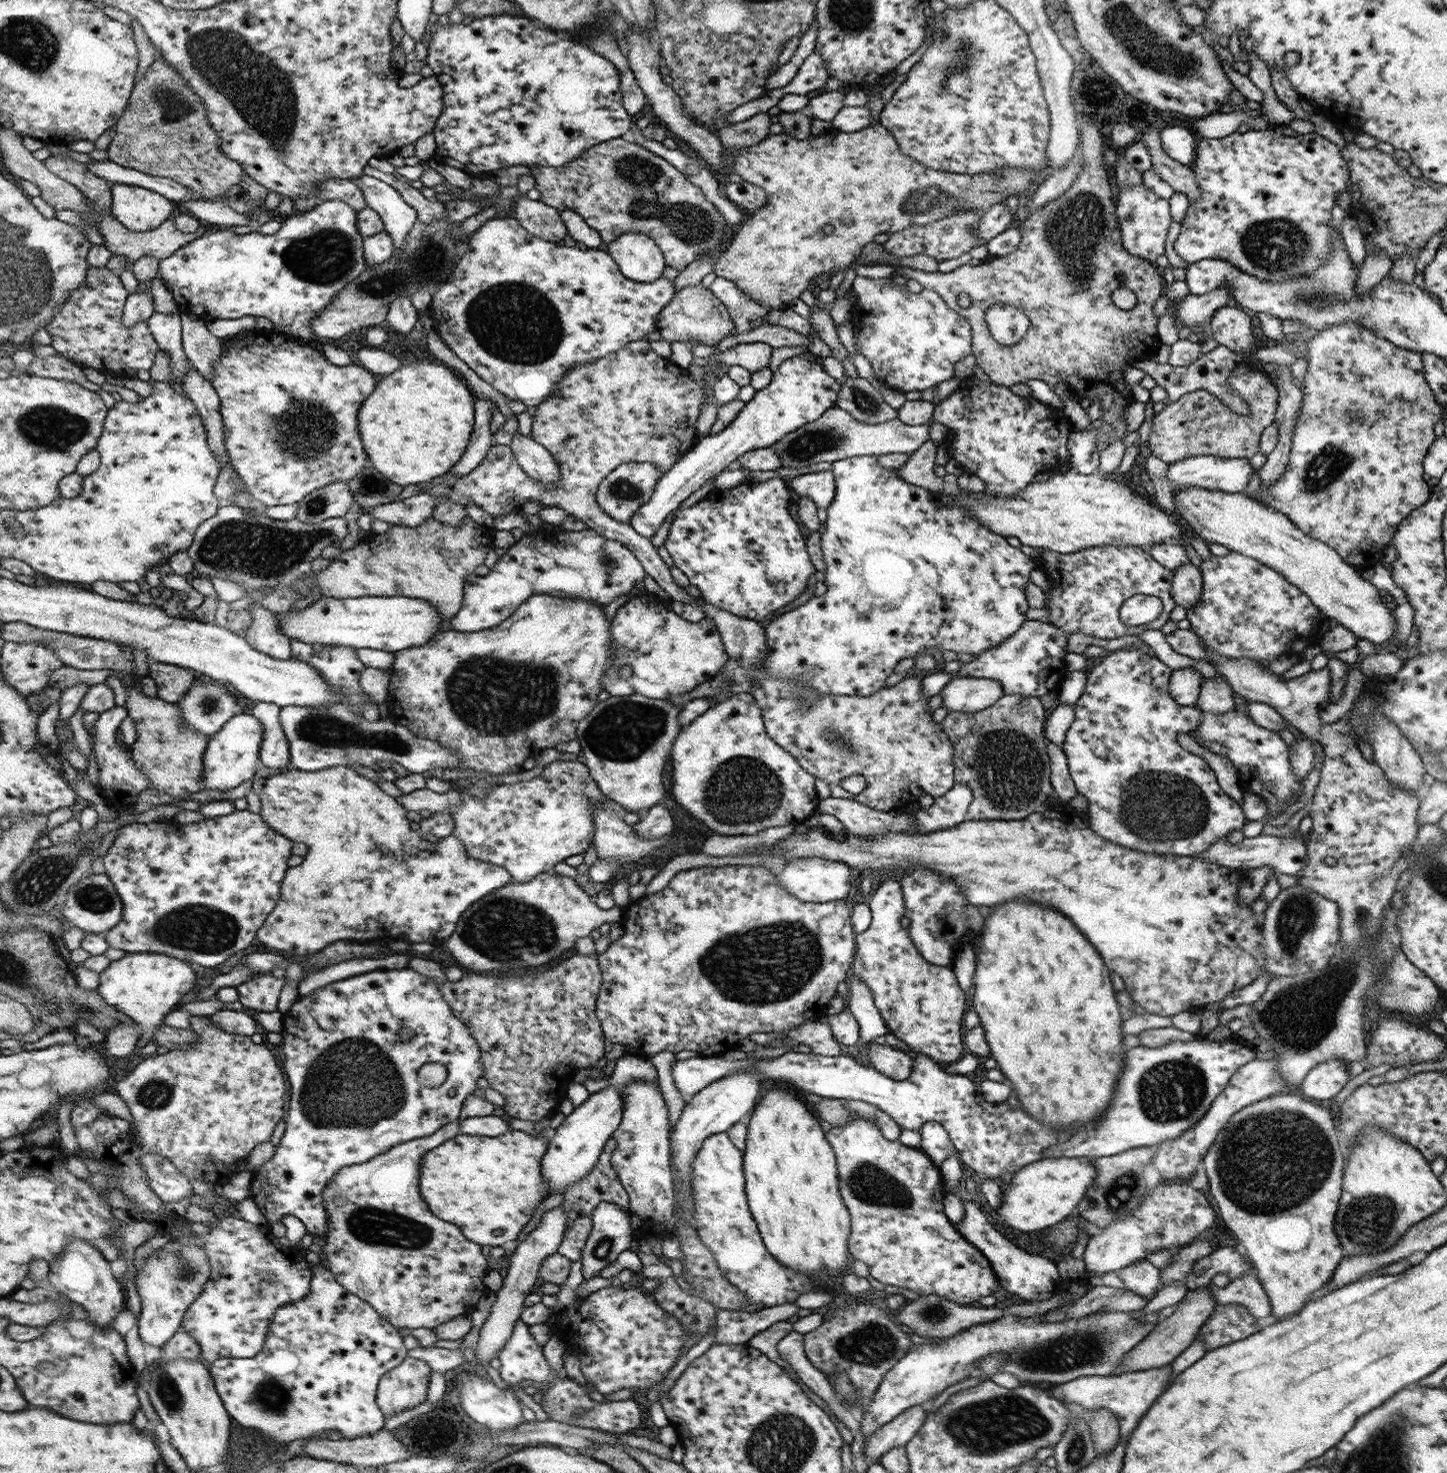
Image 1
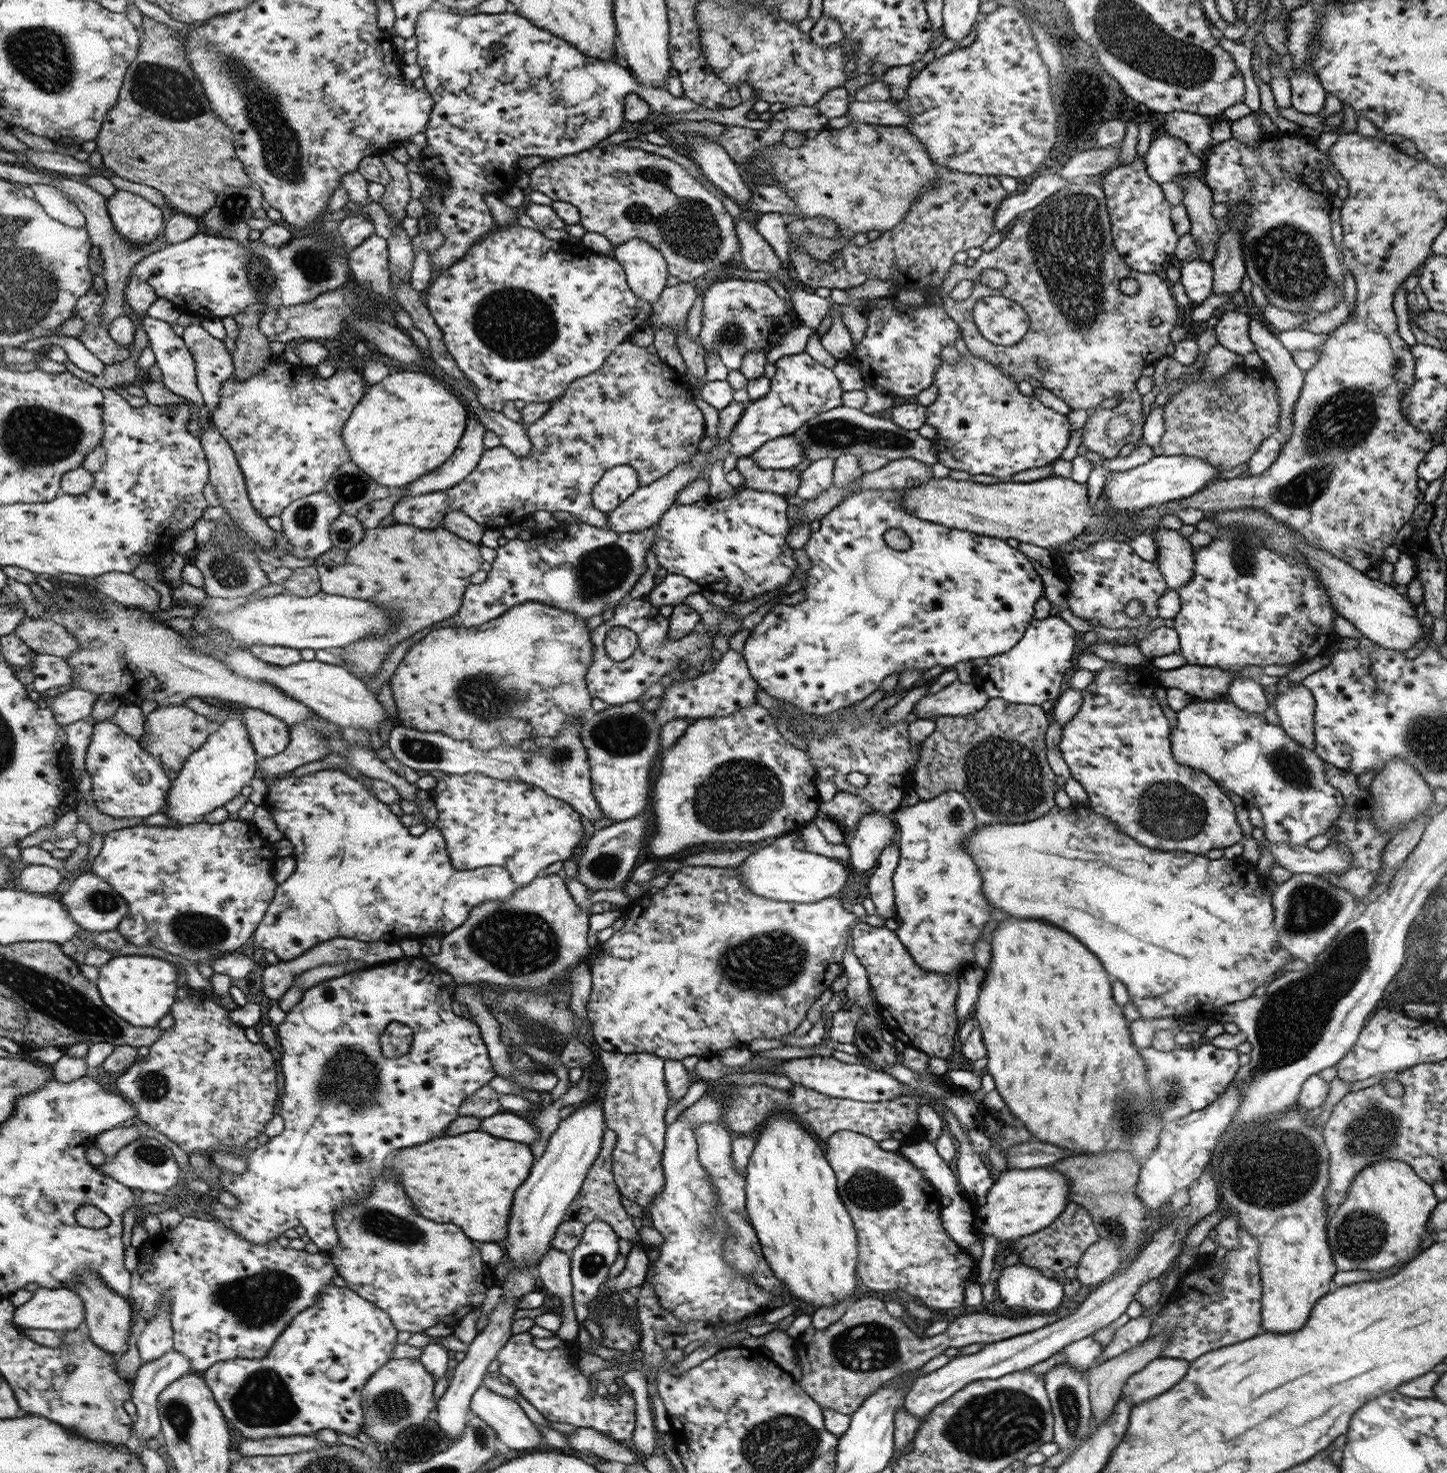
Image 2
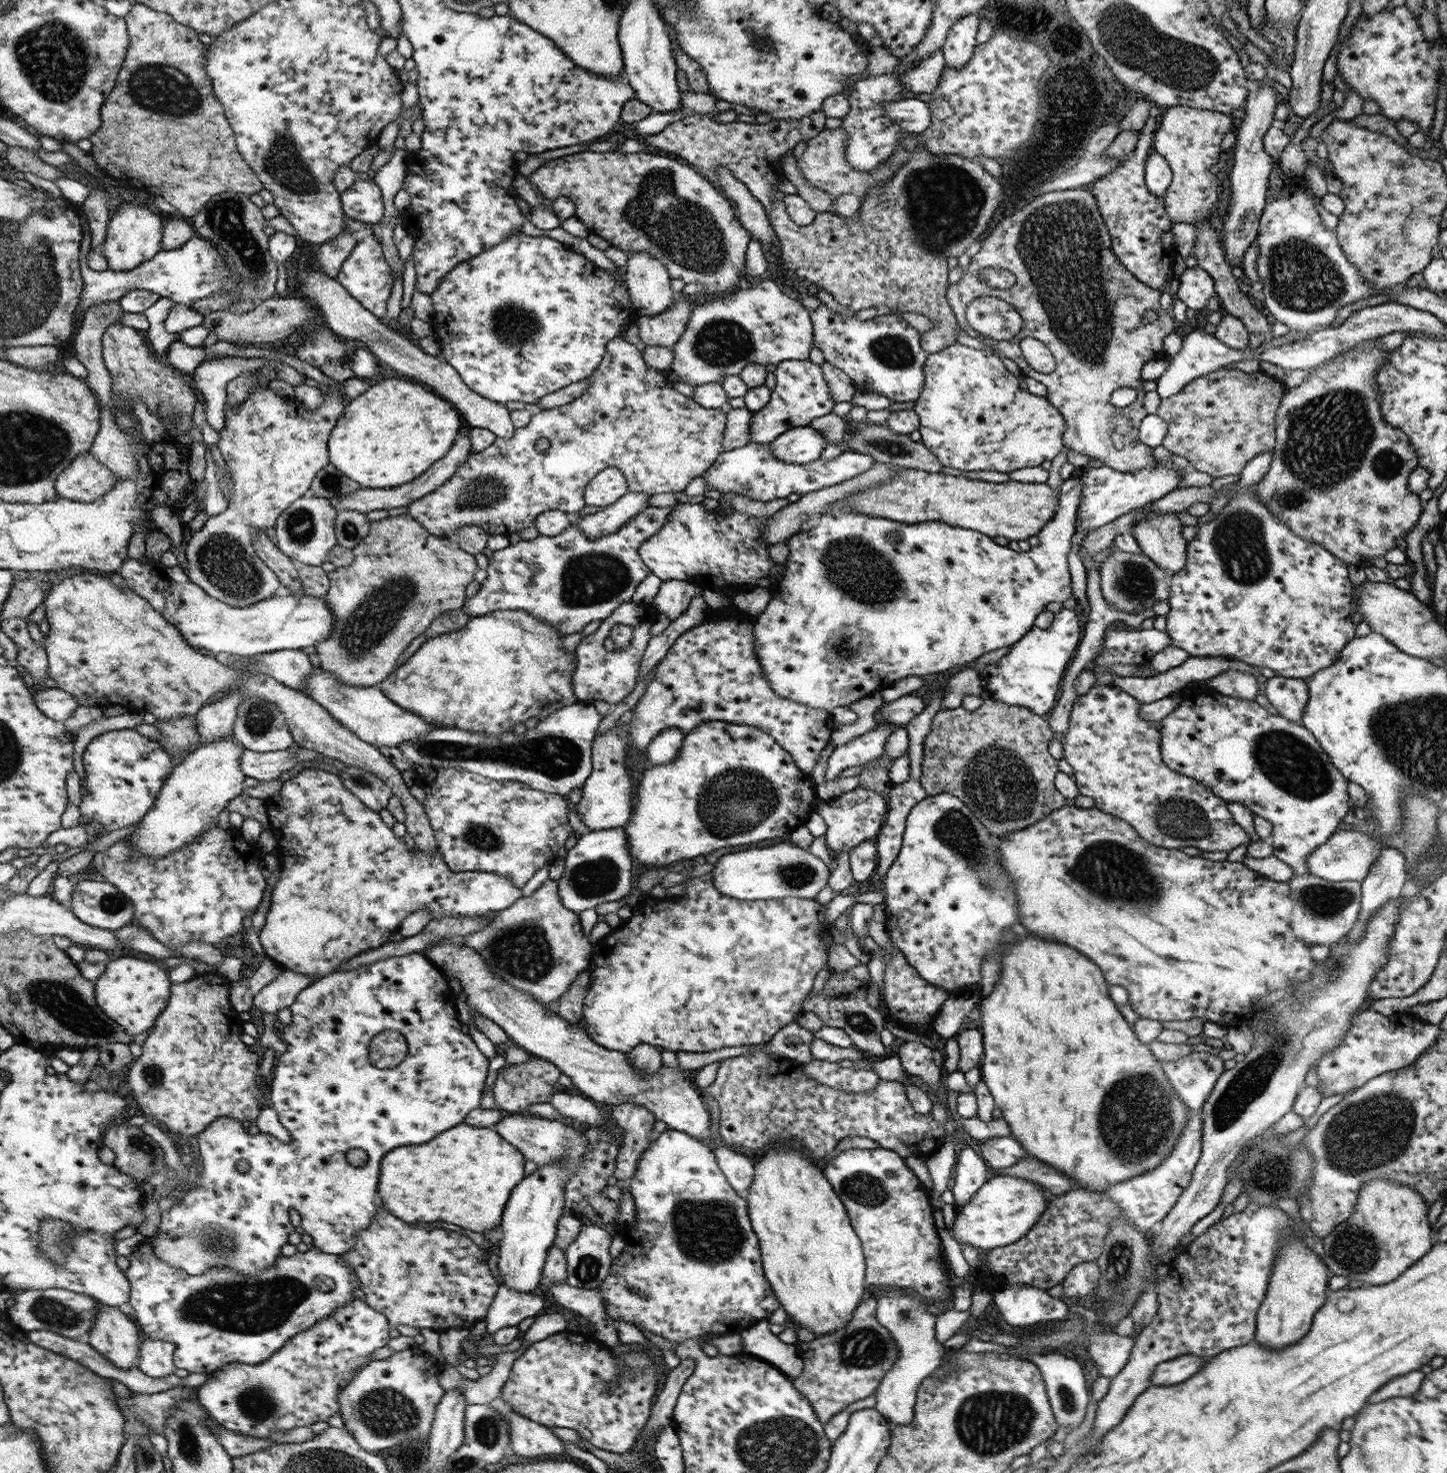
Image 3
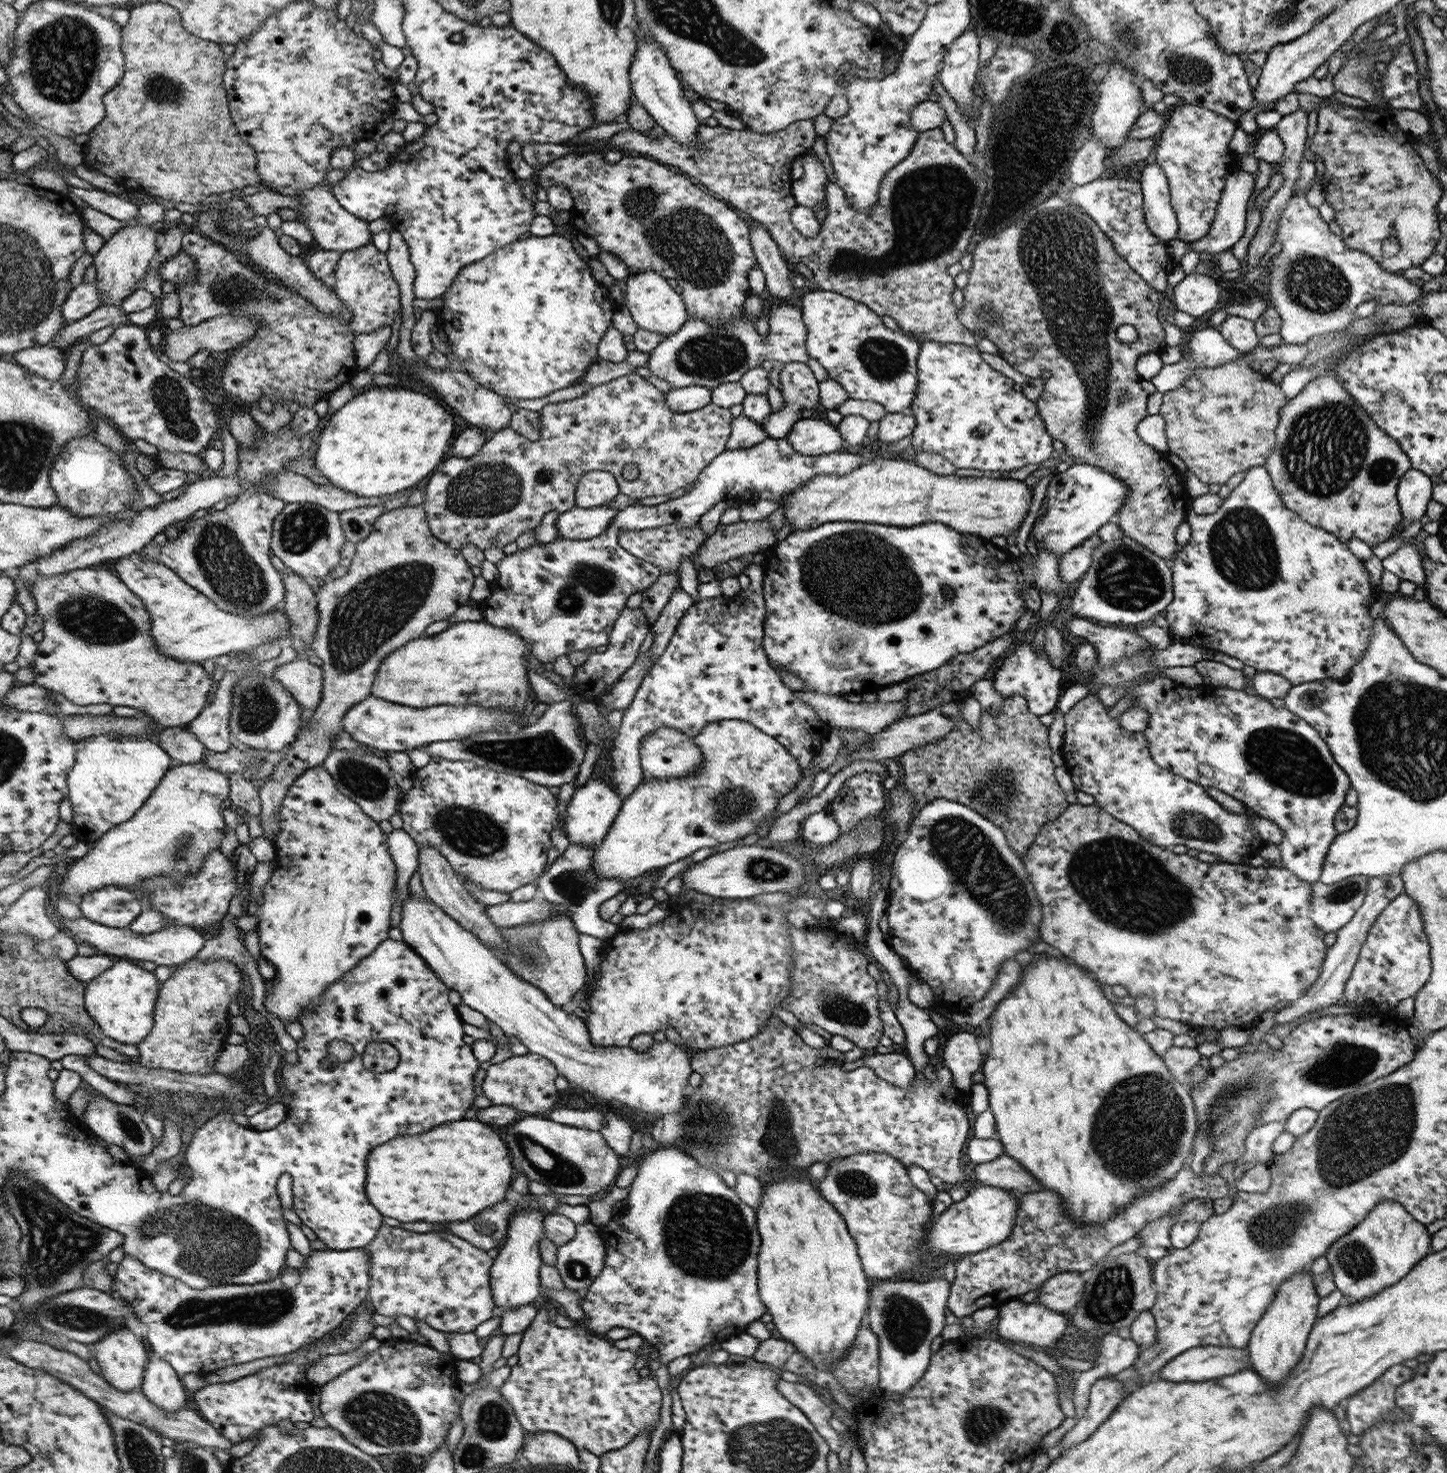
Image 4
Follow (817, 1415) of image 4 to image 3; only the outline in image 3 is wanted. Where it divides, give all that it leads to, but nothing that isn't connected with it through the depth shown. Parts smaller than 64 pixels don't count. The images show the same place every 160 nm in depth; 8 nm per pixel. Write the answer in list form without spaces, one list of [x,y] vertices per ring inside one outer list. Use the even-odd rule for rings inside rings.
[[[874,1296],[860,1302],[848,1324],[841,1330],[816,1337],[805,1343],[793,1343],[797,1355],[803,1360],[803,1373],[794,1380],[794,1386],[813,1404],[822,1424],[857,1400],[877,1390],[884,1375],[899,1357],[899,1348],[889,1330],[875,1317],[877,1299]]]

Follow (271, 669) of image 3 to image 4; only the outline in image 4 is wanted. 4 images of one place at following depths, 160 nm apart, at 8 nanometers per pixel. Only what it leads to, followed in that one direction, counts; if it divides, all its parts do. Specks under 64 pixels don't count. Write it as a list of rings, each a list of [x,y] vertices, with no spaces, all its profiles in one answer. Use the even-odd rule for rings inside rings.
[[[303,657],[275,668],[273,677],[286,686],[304,709],[314,711],[321,701],[322,673],[321,667]]]

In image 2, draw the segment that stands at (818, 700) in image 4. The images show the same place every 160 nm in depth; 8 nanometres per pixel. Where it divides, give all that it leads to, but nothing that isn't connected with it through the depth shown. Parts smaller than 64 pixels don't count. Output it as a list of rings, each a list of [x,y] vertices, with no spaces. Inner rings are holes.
[[[958,679],[946,688],[924,696],[916,703],[914,713],[920,719],[966,716],[982,710],[988,701],[989,695],[984,688],[980,688],[974,682],[966,684]]]

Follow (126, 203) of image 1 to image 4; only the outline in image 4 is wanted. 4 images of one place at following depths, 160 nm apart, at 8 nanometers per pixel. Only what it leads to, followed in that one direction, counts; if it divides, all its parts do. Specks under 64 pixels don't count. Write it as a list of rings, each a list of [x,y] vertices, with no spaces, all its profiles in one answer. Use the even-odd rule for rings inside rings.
[[[138,223],[126,225],[109,239],[104,240],[101,249],[93,256],[93,264],[97,270],[96,281],[102,296],[102,305],[121,305],[134,293],[136,286],[144,279],[148,266],[158,250],[156,246],[156,230]]]

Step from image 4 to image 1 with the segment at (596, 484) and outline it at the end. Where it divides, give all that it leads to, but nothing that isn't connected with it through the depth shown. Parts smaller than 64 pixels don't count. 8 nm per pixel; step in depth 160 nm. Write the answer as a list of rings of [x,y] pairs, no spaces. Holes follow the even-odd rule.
[[[629,462],[614,469],[597,489],[597,503],[601,510],[614,518],[617,522],[628,524],[632,515],[640,507],[648,503],[648,499],[654,495],[659,480],[664,474],[661,474],[659,468],[651,462]]]

